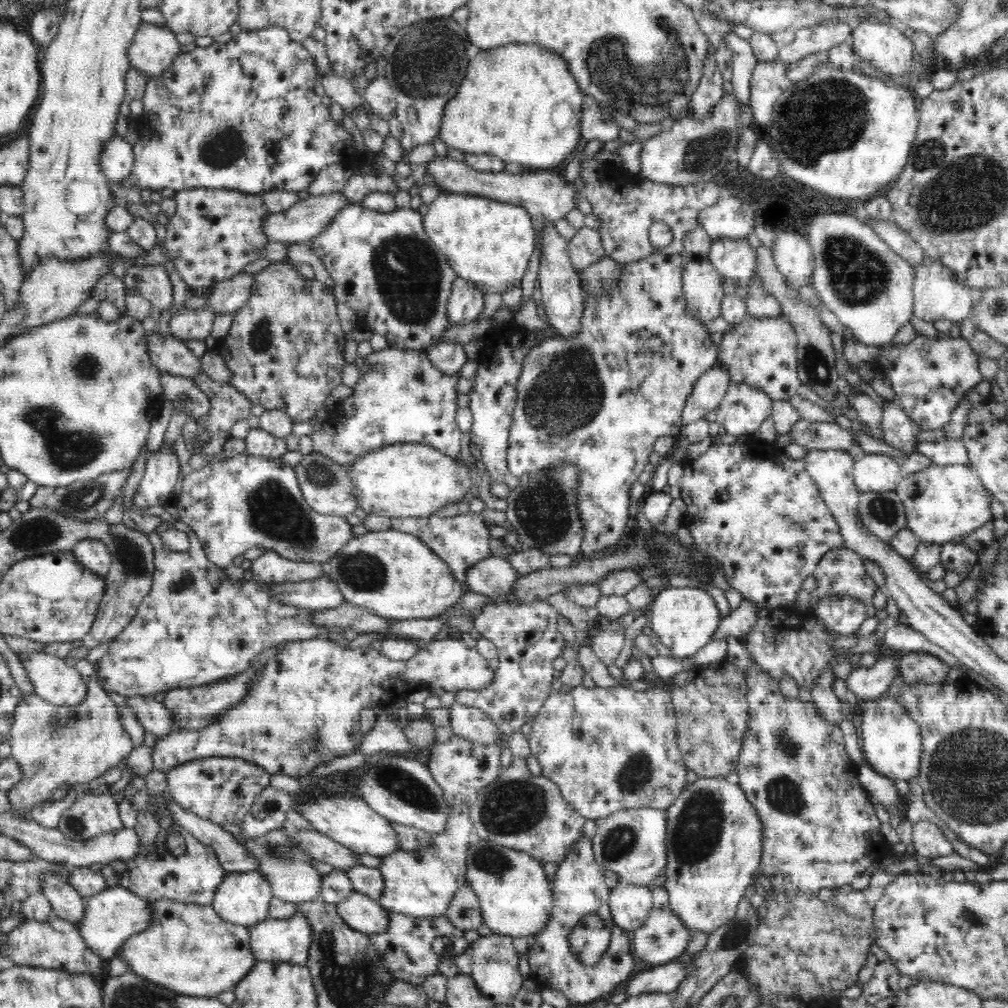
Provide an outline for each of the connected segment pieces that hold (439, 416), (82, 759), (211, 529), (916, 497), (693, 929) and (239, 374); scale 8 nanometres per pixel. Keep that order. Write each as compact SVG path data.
M386 347L374 351L364 358L360 368L360 380L354 385L353 393L341 400L336 410L336 420L332 416L311 434L313 450L341 465L352 464L359 456L381 446L396 443L418 443L430 445L434 449L454 458L460 457L462 431L457 425L455 414L458 410L456 385L460 371L446 374L436 368L425 352L402 350L398 347Z
M98 662L86 684L88 692L76 706L56 706L36 693L23 694L14 711L8 740L11 757L22 771L22 778L7 790L12 810L31 811L60 786L87 785L106 770L123 766L135 744L120 722L117 706L98 683L96 672Z
M246 452L232 458L215 459L200 470L191 471L182 480L178 496L178 516L197 534L206 558L220 567L235 563L234 559L247 550L261 547L295 562L318 562L325 565L340 553L353 536L353 526L339 515L322 515L310 509L302 495L296 471L281 457L269 459Z
M932 464L907 475L894 492L905 507L907 528L924 543L950 543L953 538L965 536L994 520L991 513L994 498L984 489L978 471L968 464Z
M716 776L714 778L699 778L695 782L687 782L682 788L680 796L667 808L666 810L666 843L667 843L667 865L666 868L666 880L663 887L667 890L670 908L672 912L680 918L686 925L691 936L694 936L696 932L707 932L712 934L714 930L718 930L720 926L724 926L726 922L730 922L734 918L738 903L744 897L744 890L753 883L754 871L760 864L762 854L762 821L760 816L756 812L756 809L752 806L752 803L748 800L748 797L744 794L744 791L738 784L732 784L726 781L726 776Z
M287 260L273 261L268 266L265 266L259 273L255 273L254 286L252 286L252 294L250 298L241 306L232 317L232 326L228 334L224 335L224 338L218 342L216 350L217 354L220 354L225 360L232 380L229 382L236 390L239 390L242 394L248 397L248 400L254 404L260 404L268 410L285 410L285 413L293 420L297 422L308 421L321 410L323 402L328 398L328 394L342 384L341 372L345 367L344 361L344 347L346 346L345 332L340 327L338 321L338 315L336 315L336 291L334 288L325 288L322 282L318 282L315 278L305 278L300 271Z

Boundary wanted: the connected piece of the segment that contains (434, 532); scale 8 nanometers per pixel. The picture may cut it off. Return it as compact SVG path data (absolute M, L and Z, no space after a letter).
M469 511L465 516L450 516L450 518L404 518L392 520L394 529L413 534L420 541L424 542L431 550L440 557L446 565L451 568L451 573L458 582L464 582L466 571L469 566L482 562L484 558L490 558L490 533L488 526L480 515Z

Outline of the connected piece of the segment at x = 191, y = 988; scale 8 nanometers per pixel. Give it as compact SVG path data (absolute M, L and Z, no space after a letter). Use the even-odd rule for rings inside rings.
M160 897L151 901L151 923L140 932L133 934L117 950L120 962L128 965L127 969L136 975L158 982L190 997L217 997L220 993L233 990L240 980L252 970L258 961L249 947L248 927L232 924L220 918L210 905L182 903Z

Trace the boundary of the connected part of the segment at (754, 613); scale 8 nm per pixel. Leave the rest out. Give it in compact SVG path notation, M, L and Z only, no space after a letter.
M743 599L735 610L732 609L728 616L722 618L718 630L710 637L710 641L724 639L726 636L738 639L745 637L750 628L754 628L754 624L758 622L758 614L760 614L758 605Z

